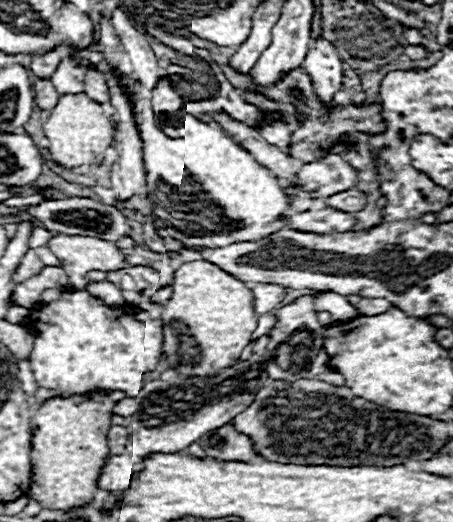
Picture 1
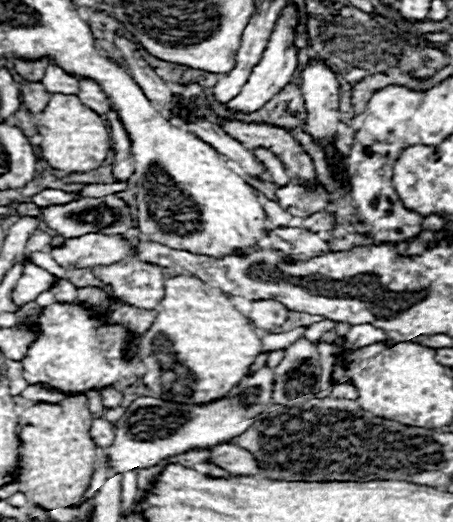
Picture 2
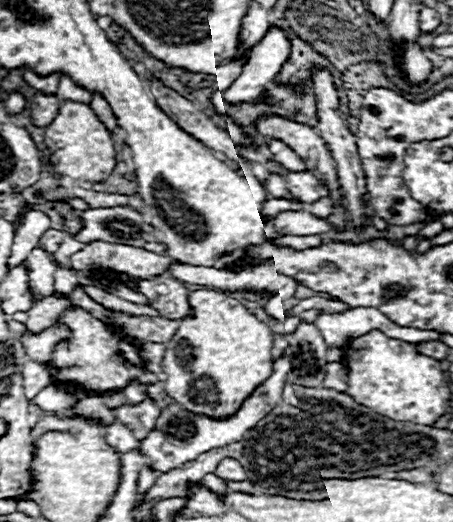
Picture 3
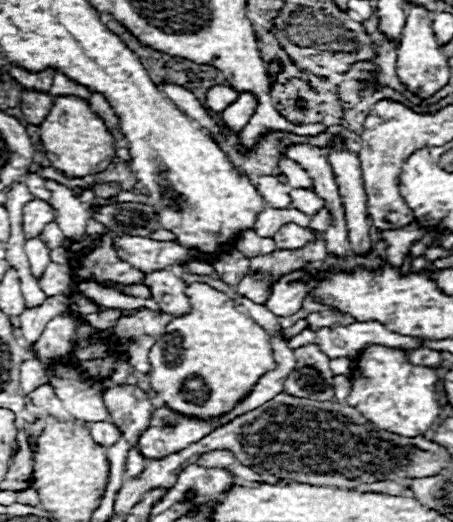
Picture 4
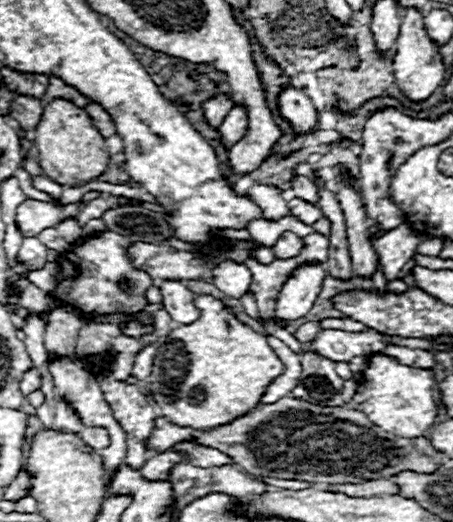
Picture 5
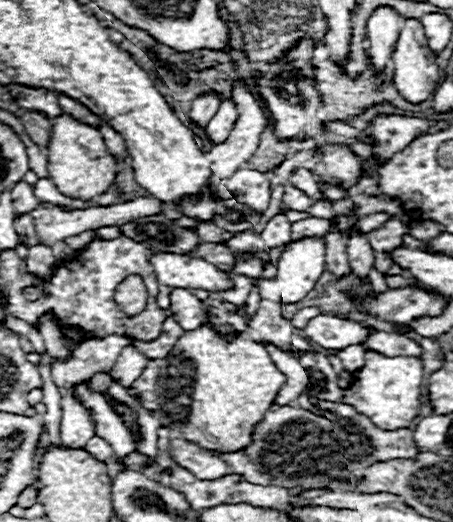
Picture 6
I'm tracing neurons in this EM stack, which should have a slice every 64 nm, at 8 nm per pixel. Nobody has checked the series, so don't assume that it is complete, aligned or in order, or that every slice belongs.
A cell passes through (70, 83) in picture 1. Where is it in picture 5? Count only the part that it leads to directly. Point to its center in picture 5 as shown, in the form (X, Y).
(58, 90)

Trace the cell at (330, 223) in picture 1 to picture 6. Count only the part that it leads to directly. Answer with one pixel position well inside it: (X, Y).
(278, 231)

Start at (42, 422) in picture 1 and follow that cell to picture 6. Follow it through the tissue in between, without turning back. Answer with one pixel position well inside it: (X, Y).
(74, 488)

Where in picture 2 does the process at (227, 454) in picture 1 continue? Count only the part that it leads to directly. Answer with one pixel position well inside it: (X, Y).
(237, 461)

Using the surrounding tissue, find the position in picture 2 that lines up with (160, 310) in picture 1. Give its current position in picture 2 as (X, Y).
(144, 326)

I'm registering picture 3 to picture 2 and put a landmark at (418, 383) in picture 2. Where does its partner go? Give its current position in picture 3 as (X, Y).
(412, 377)

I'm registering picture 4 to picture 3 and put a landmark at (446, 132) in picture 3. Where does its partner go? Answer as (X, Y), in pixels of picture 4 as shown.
(450, 137)

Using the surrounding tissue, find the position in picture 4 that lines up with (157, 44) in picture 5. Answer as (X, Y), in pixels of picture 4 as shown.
(158, 45)

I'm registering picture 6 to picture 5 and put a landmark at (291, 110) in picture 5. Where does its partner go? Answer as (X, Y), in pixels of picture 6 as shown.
(285, 96)

